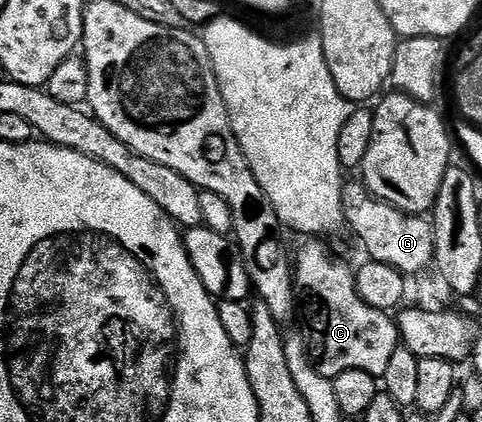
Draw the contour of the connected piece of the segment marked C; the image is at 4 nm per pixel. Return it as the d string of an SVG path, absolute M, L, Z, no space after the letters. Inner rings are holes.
M321 240L311 241L311 245L296 253L292 281L314 312L310 341L308 337L308 352L314 369L331 379L344 375L344 371L368 371L368 375L381 379L384 371L388 371L392 355L400 347L397 320L385 309L368 307L368 303L360 299L352 269L337 261L321 245Z

